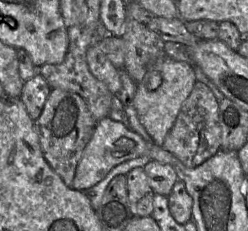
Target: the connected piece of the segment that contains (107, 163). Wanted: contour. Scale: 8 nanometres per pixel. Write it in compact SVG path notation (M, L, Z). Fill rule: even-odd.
M109 116L96 122L94 132L86 145L82 157L77 165L71 187L75 190L85 191L101 181L116 165L138 157L150 159L171 165L179 174L187 167L172 153L153 142L145 141L139 134L120 121L113 120Z

